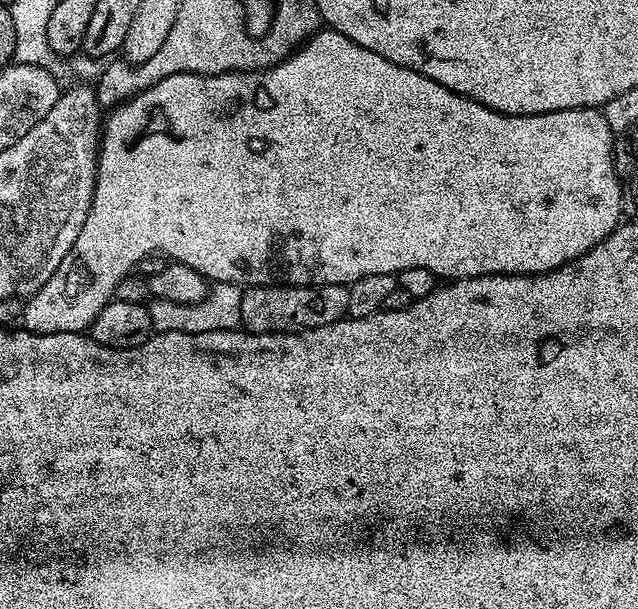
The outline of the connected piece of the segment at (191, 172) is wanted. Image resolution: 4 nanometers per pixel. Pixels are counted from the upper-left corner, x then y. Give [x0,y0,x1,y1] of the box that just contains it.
[19,29,622,335]

